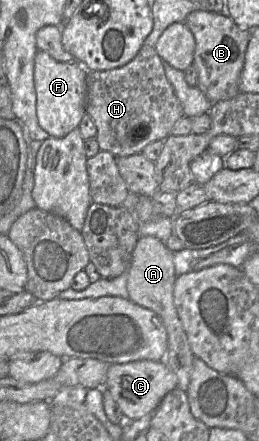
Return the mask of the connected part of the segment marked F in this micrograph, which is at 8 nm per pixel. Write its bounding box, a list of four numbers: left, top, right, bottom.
[34,51,87,138]

